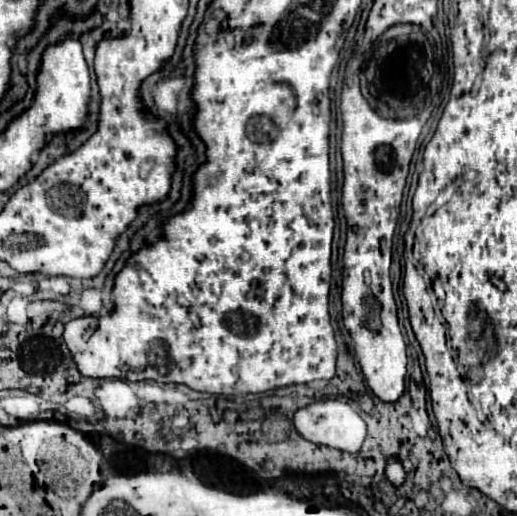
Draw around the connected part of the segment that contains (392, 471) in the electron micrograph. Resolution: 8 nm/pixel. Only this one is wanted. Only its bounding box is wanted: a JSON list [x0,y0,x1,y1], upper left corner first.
[384,457,406,487]

